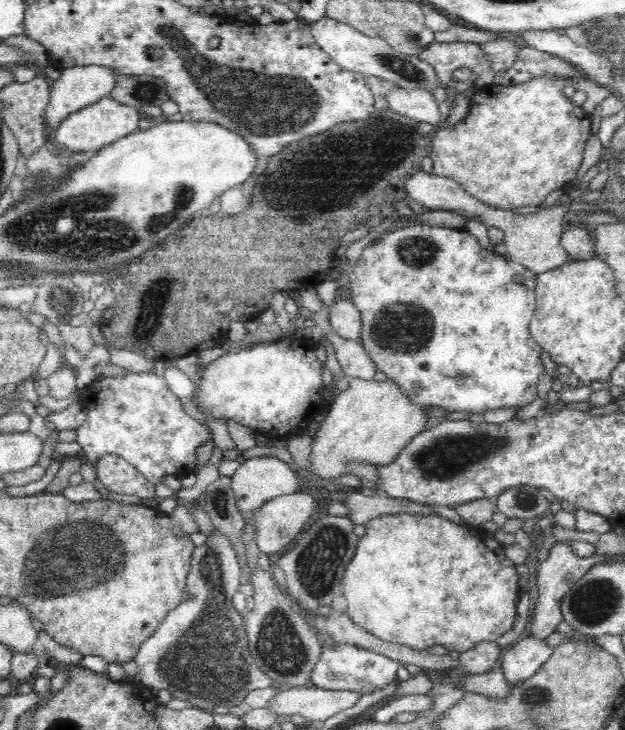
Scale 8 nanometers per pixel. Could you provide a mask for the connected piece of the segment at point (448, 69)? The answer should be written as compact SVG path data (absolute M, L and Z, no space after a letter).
M434 41L418 56L424 62L436 67L436 73L445 86L458 88L458 84L452 84L452 74L458 68L469 68L472 73L478 75L475 83L478 87L492 85L495 78L486 52L476 43Z

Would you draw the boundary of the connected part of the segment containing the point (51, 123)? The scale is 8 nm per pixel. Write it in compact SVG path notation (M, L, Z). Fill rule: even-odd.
M74 66L68 69L62 69L60 78L51 82L48 104L42 111L42 120L45 121L49 136L57 128L60 122L66 120L72 113L78 112L98 102L100 98L111 94L116 86L118 74L112 70L104 69L102 66Z

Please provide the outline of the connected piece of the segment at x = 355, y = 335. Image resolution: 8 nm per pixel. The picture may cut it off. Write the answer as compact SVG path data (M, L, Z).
M336 298L330 307L329 322L332 330L344 340L360 340L361 314L349 299Z

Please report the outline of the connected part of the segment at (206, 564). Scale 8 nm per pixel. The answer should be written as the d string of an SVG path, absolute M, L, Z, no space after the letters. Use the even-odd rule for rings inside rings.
M215 530L213 535L206 537L204 544L195 546L189 565L185 591L191 594L191 597L168 614L156 632L143 642L132 661L138 665L140 682L152 690L168 690L176 699L188 702L189 706L209 712L216 706L240 711L242 703L252 690L270 688L273 682L253 661L249 651L244 613L236 611L232 605L232 596L238 591L242 573L238 552L227 535Z

